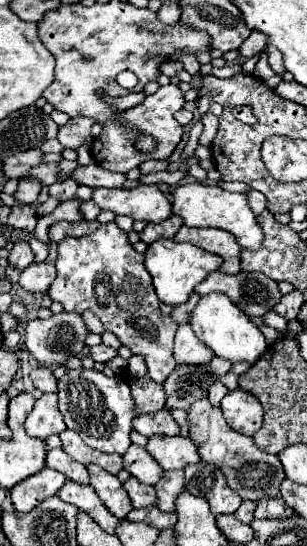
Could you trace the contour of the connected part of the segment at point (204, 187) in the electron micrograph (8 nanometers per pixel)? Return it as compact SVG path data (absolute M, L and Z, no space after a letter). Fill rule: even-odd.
M183 184L173 192L173 214L179 214L185 226L211 226L231 232L237 242L247 250L259 250L263 242L263 230L257 222L257 216L251 212L247 194L233 194L219 186L211 184Z

